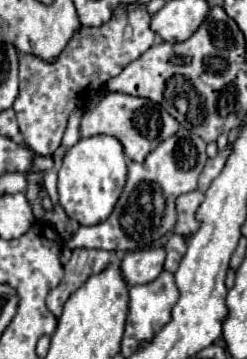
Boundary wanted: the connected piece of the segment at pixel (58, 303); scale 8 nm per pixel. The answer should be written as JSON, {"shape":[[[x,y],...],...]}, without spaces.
{"shape":[[[75,249],[73,257],[65,265],[63,281],[55,289],[51,289],[47,295],[47,307],[59,317],[63,311],[63,305],[71,297],[71,293],[75,293],[79,287],[83,287],[91,275],[105,271],[109,267],[111,259],[113,257],[109,251]]]}

